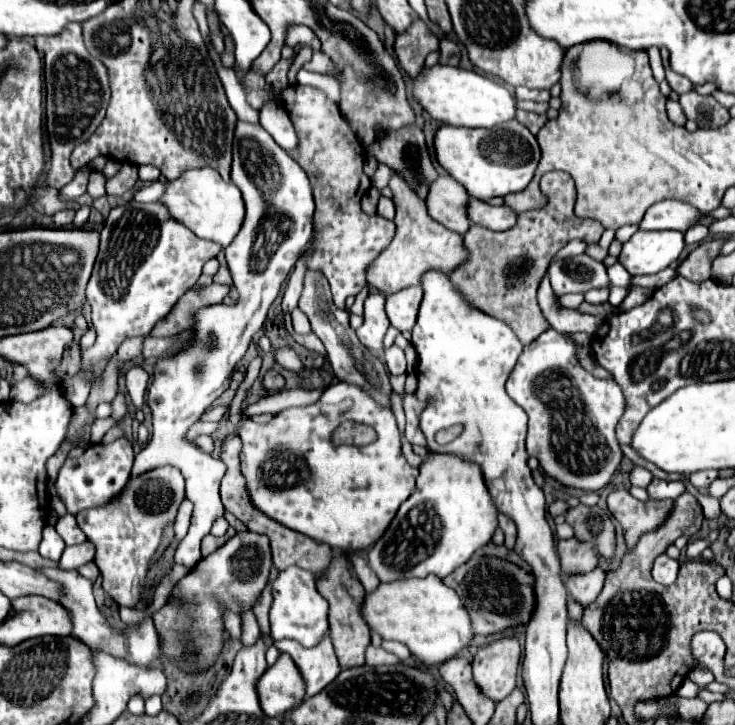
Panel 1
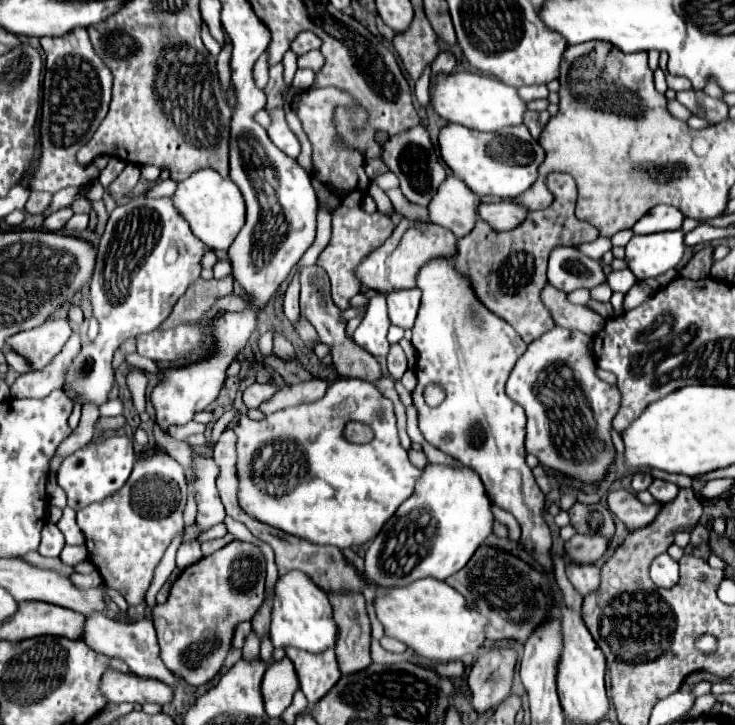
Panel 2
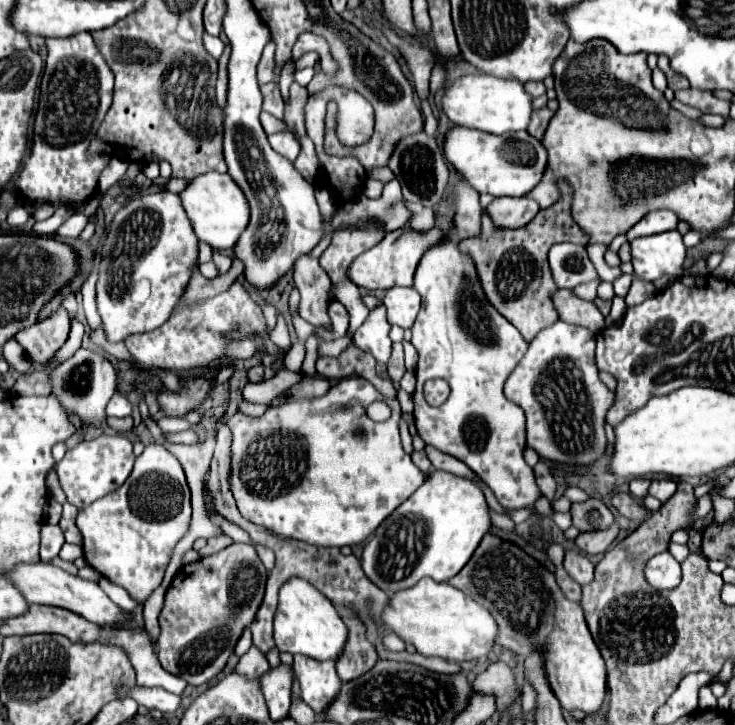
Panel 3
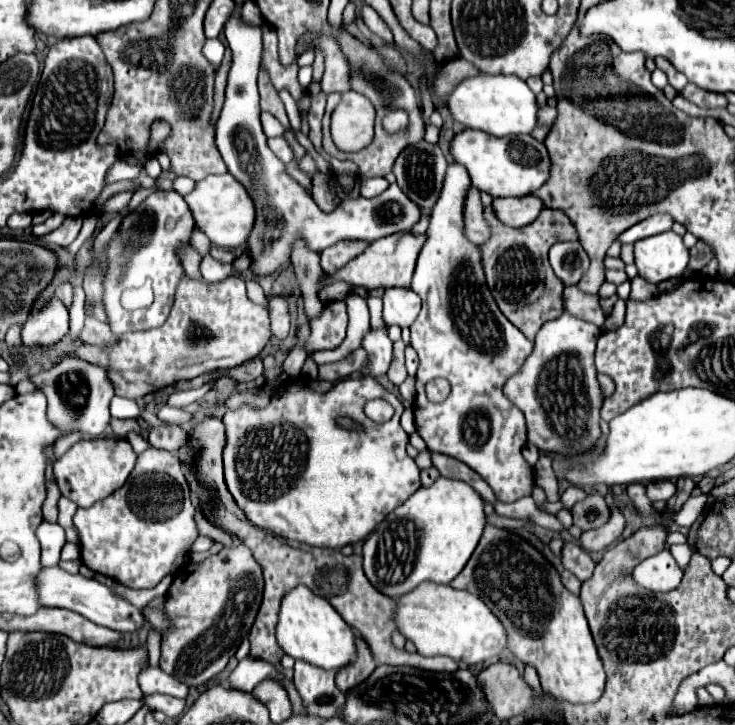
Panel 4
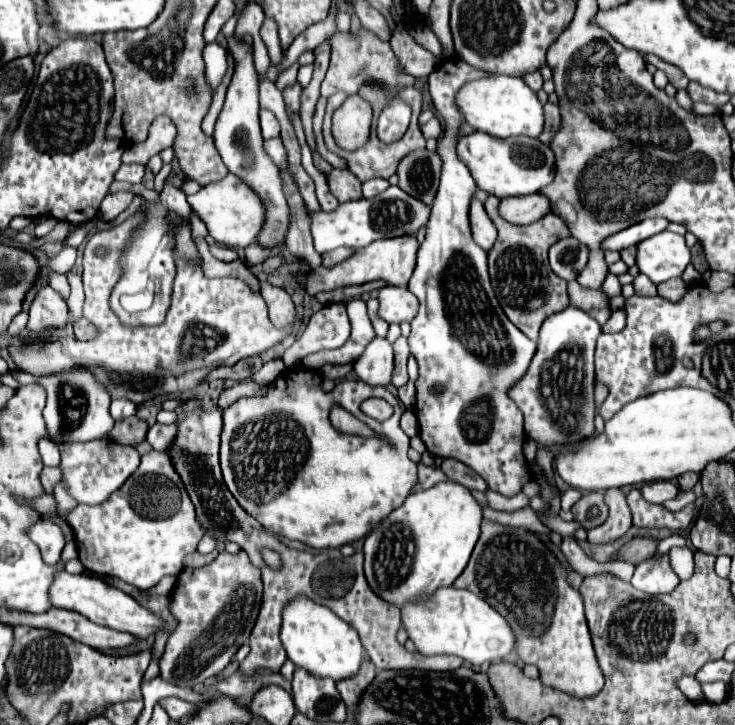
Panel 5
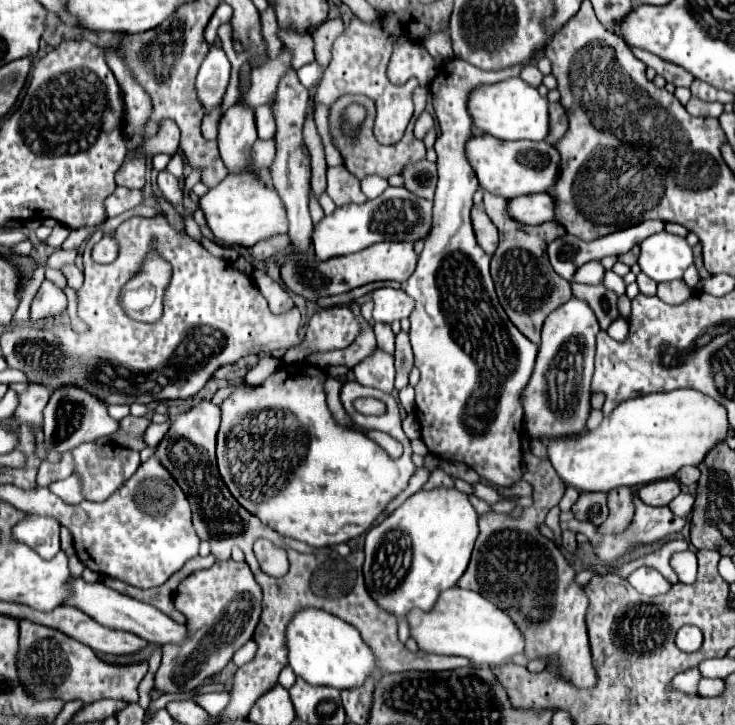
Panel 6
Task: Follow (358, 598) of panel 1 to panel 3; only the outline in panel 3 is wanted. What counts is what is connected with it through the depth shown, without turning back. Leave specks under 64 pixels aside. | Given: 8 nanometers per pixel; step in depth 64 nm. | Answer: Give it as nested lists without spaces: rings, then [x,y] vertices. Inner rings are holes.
[[[342,614],[342,620],[348,626],[350,636],[342,656],[338,658],[336,670],[342,682],[350,682],[374,668],[374,664],[378,662],[378,654],[366,638],[366,626],[358,622],[358,618],[354,618],[352,614]]]

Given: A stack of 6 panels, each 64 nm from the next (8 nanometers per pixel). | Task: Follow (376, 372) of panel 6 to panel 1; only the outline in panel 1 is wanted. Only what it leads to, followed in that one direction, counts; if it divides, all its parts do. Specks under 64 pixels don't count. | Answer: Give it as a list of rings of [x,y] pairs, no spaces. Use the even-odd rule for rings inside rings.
[[[368,294],[364,302],[364,324],[356,330],[358,340],[362,340],[368,350],[378,352],[384,348],[382,340],[388,326],[390,322],[386,320],[384,312],[384,294]]]

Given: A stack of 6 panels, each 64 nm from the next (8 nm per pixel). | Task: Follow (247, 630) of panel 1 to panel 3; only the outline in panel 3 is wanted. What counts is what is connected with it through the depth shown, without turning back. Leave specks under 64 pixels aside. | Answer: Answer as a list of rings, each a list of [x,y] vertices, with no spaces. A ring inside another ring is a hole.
[[[252,646],[252,648],[240,658],[240,662],[238,662],[238,666],[236,666],[236,672],[238,672],[240,676],[246,676],[246,678],[250,678],[250,680],[256,680],[256,678],[264,676],[266,672],[270,672],[270,664],[268,664],[266,656],[264,656],[258,648]]]

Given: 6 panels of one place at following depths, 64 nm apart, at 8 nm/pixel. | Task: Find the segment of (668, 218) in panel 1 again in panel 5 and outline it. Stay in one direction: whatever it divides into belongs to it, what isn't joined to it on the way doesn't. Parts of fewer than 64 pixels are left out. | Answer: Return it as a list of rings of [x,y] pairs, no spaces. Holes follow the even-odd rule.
[[[648,218],[648,220],[642,220],[618,234],[612,234],[608,236],[604,242],[602,242],[602,248],[606,250],[624,250],[628,246],[634,246],[642,240],[646,240],[648,236],[654,236],[662,230],[666,230],[668,226],[668,220],[666,218]]]

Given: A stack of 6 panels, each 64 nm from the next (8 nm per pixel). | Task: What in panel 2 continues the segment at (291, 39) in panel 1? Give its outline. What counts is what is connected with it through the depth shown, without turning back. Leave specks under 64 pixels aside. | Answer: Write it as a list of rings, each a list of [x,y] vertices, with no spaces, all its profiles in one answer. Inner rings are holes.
[[[300,32],[300,36],[296,36],[296,40],[292,42],[292,52],[296,56],[302,56],[320,46],[322,46],[322,40],[314,32]]]

